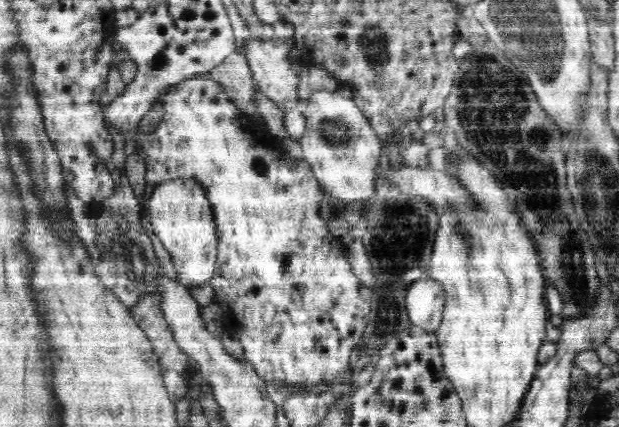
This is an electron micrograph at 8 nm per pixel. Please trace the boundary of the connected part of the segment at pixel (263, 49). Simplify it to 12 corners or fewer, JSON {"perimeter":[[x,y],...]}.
{"perimeter":[[281,18],[270,40],[245,56],[259,91],[295,109],[298,73],[288,58],[294,25]]}

